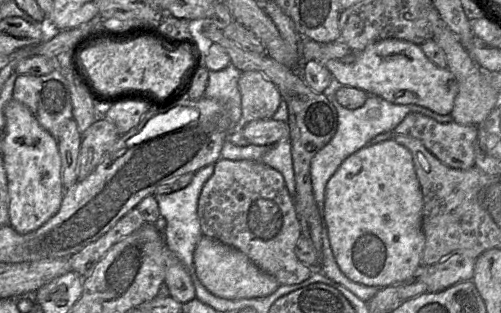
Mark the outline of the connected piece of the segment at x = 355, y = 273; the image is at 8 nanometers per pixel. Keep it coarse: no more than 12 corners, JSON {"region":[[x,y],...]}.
{"region":[[393,138],[326,185],[334,258],[353,282],[420,266],[423,195]]}

